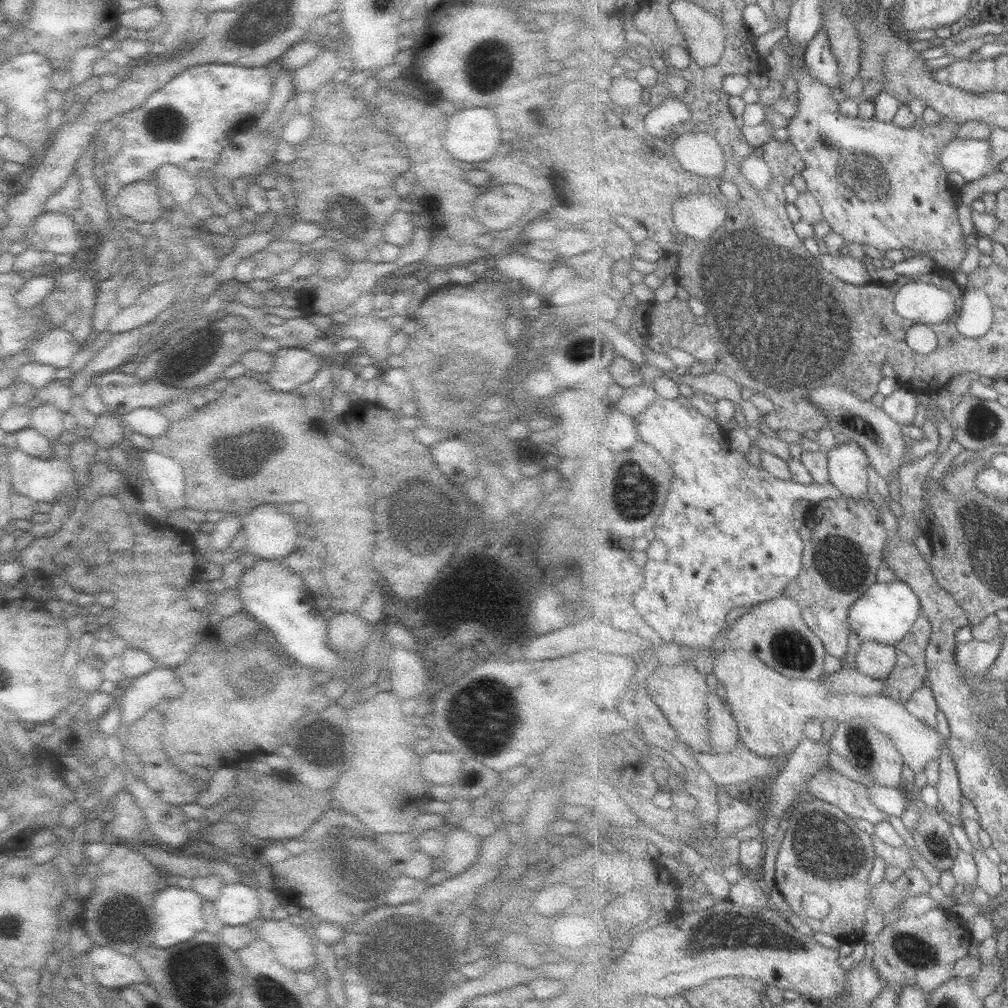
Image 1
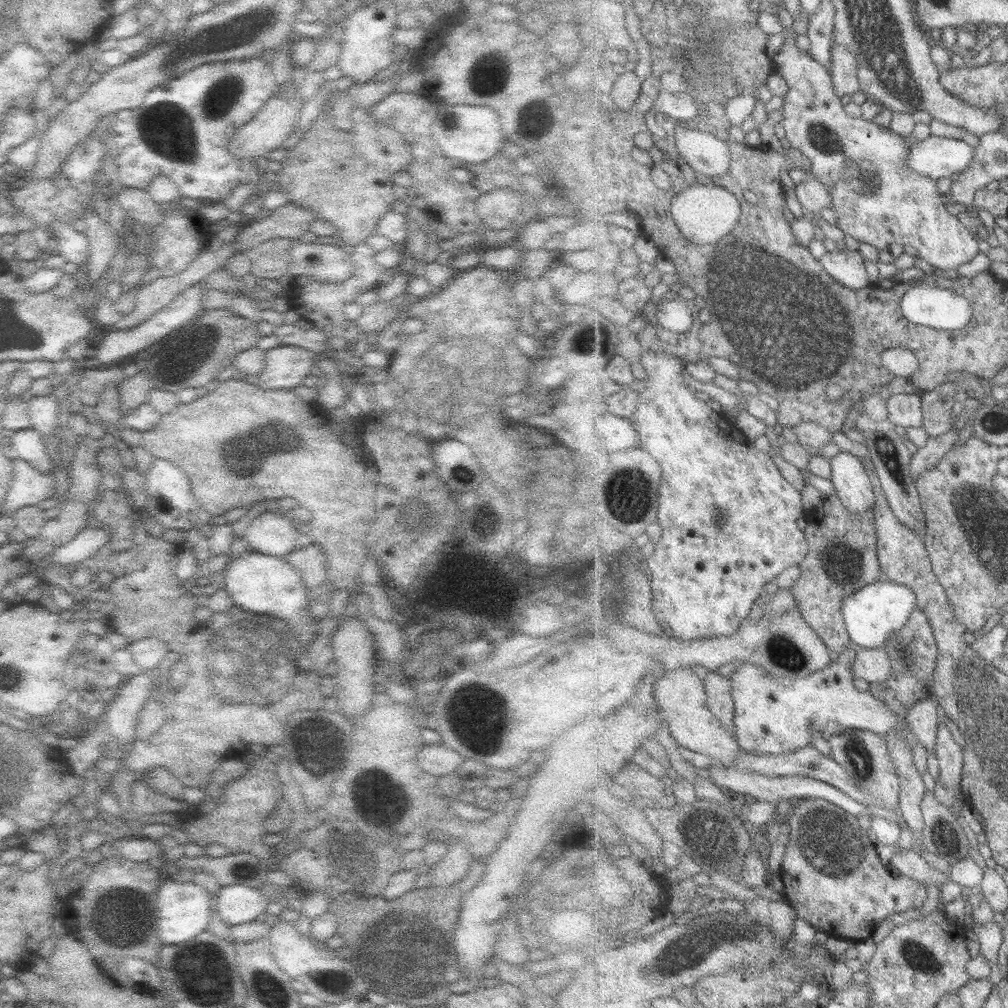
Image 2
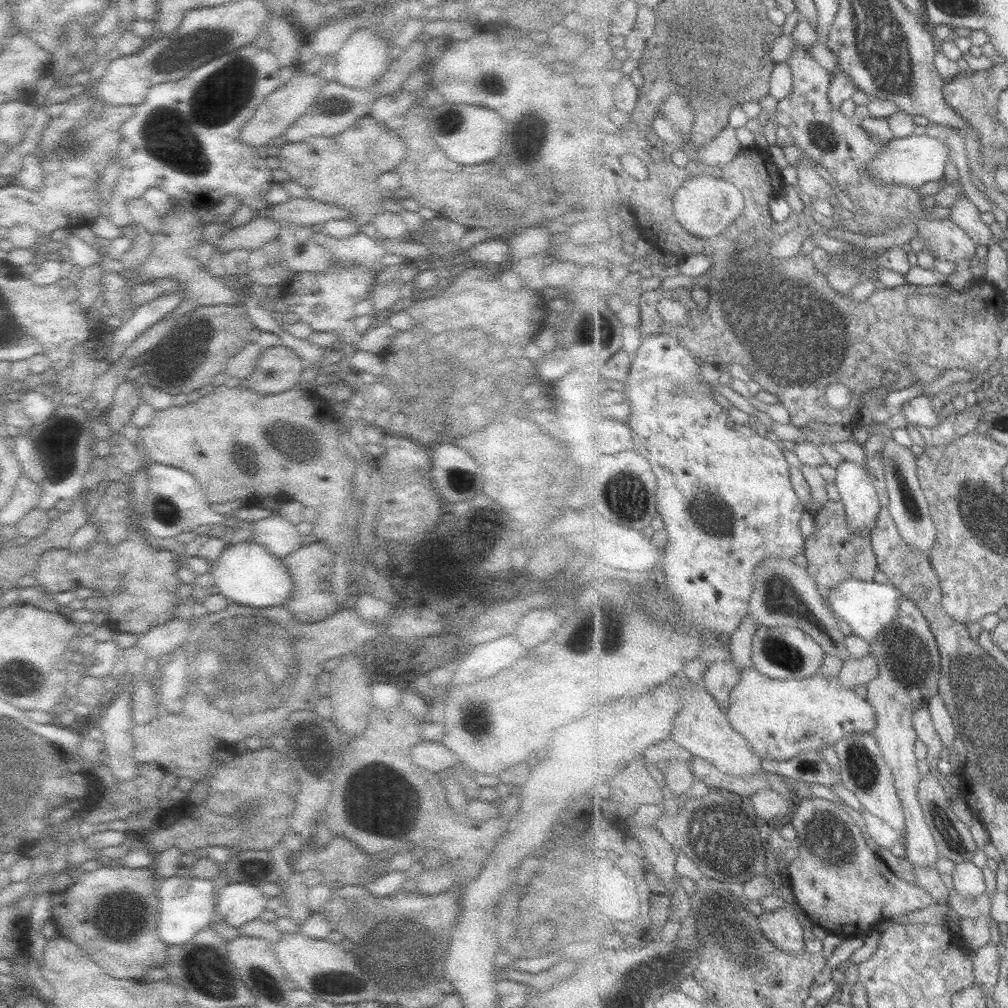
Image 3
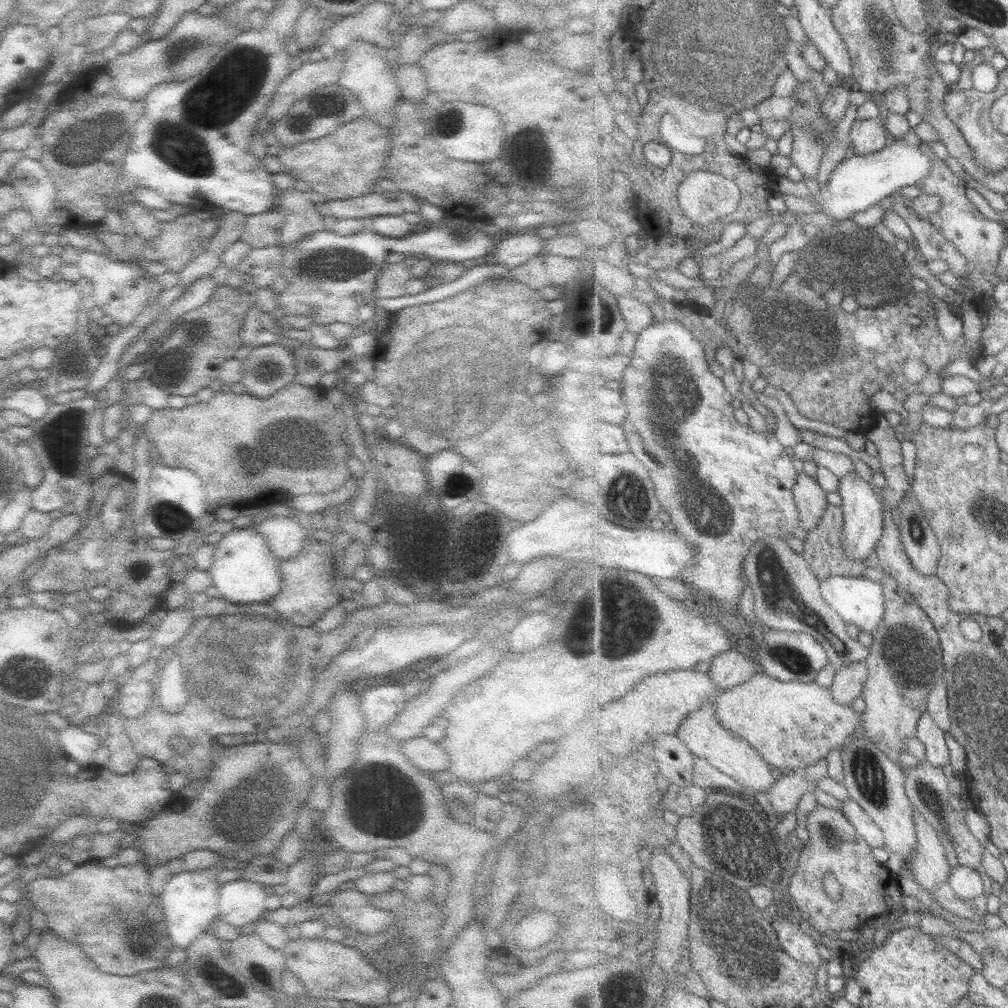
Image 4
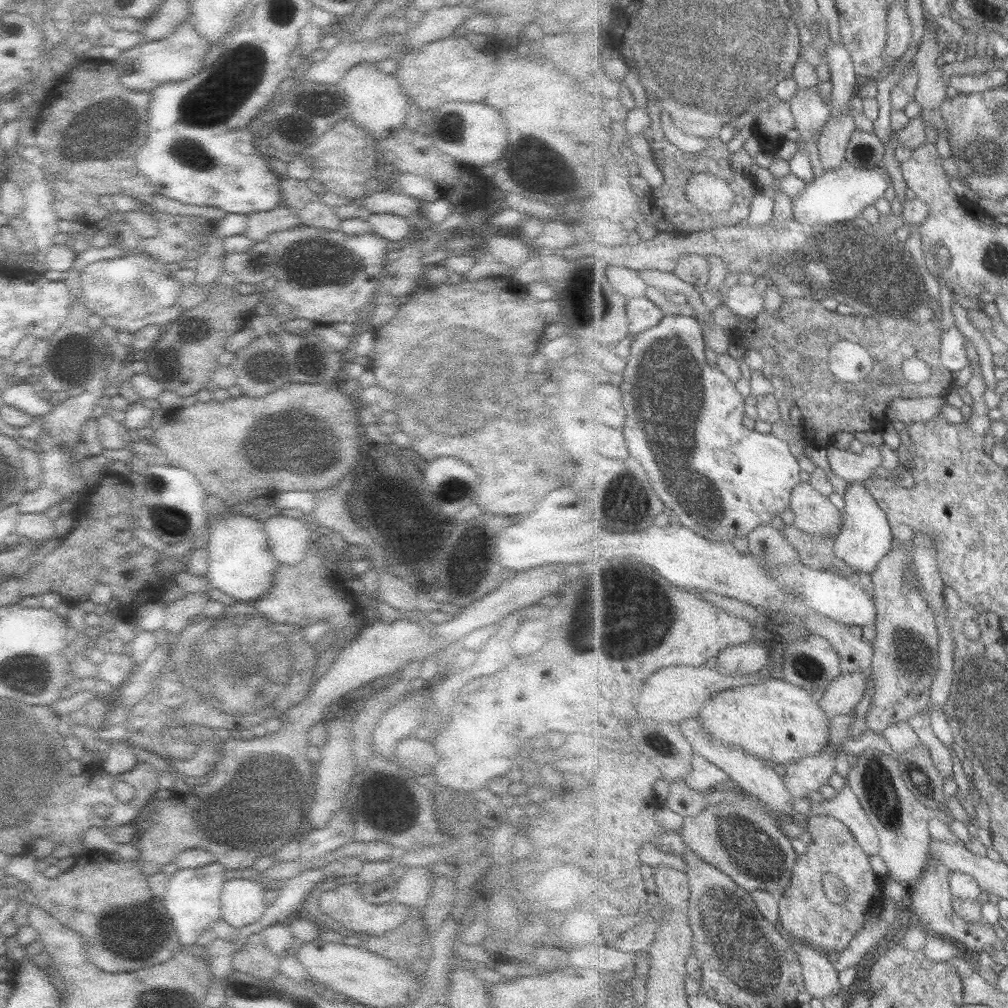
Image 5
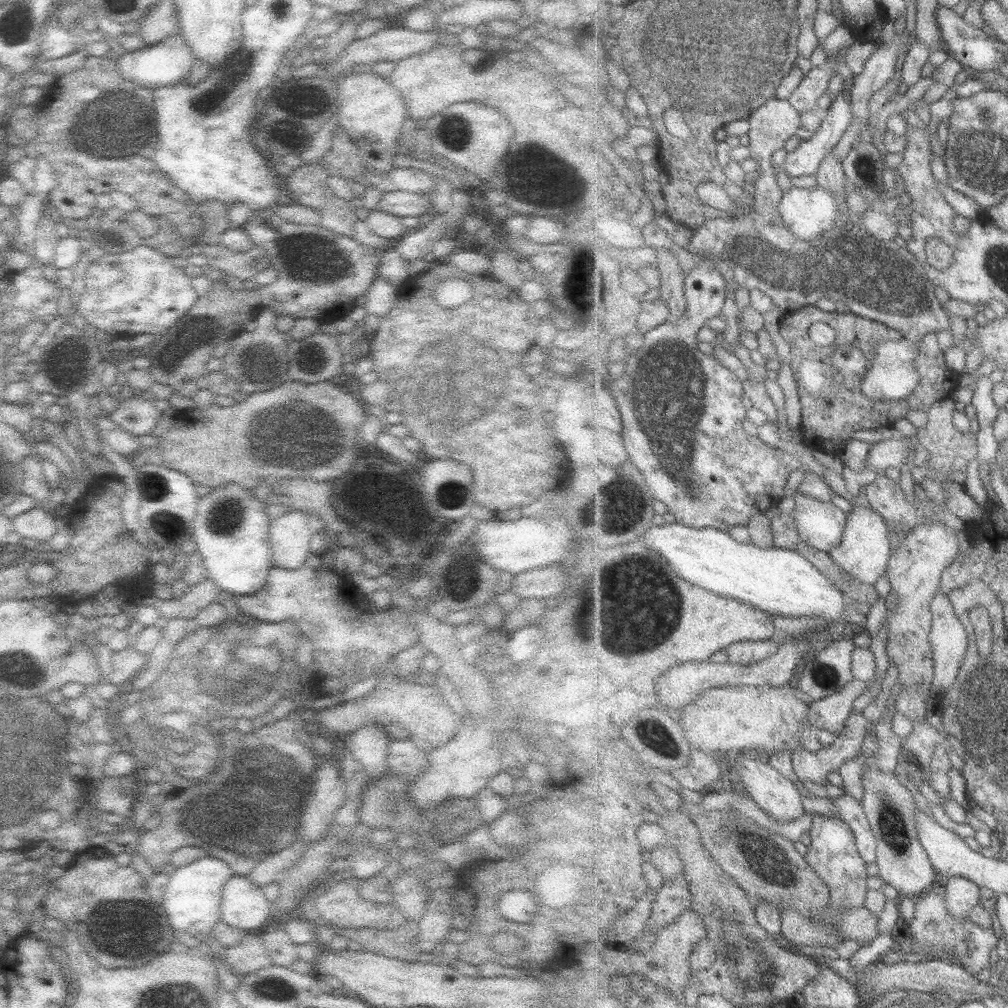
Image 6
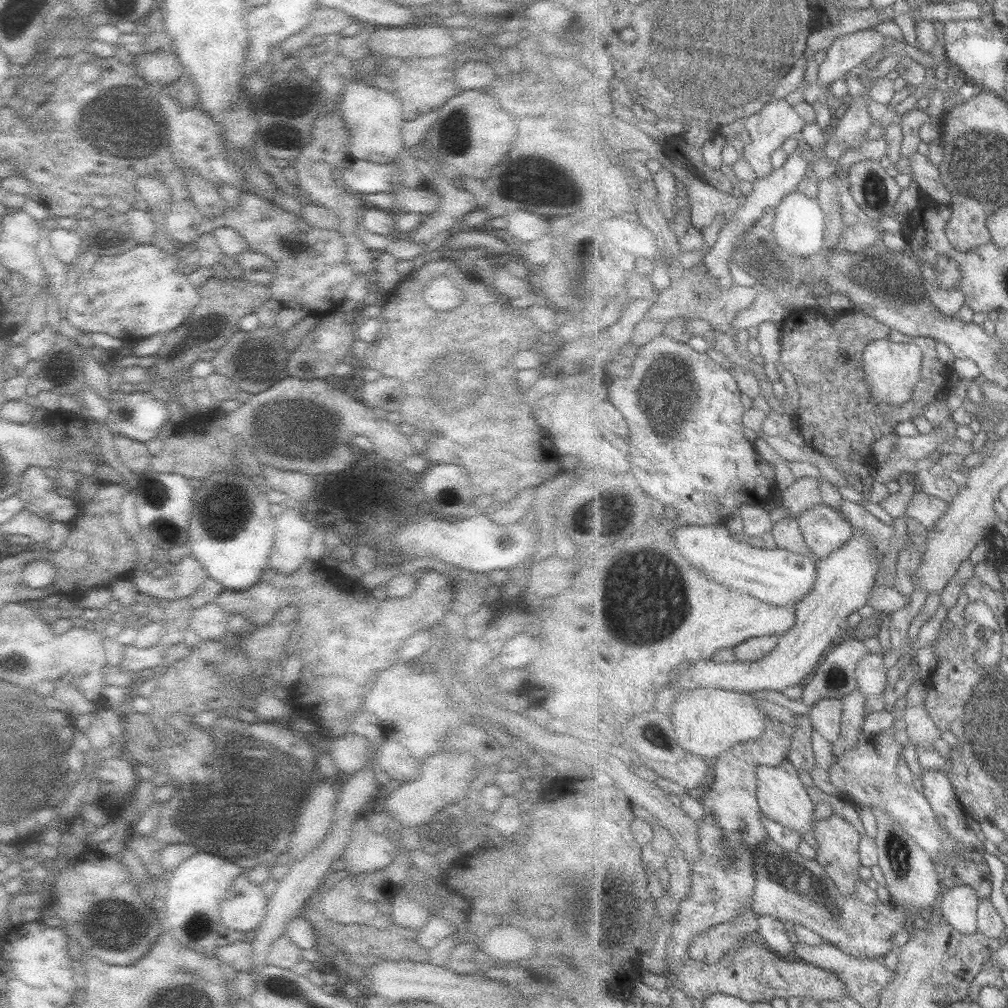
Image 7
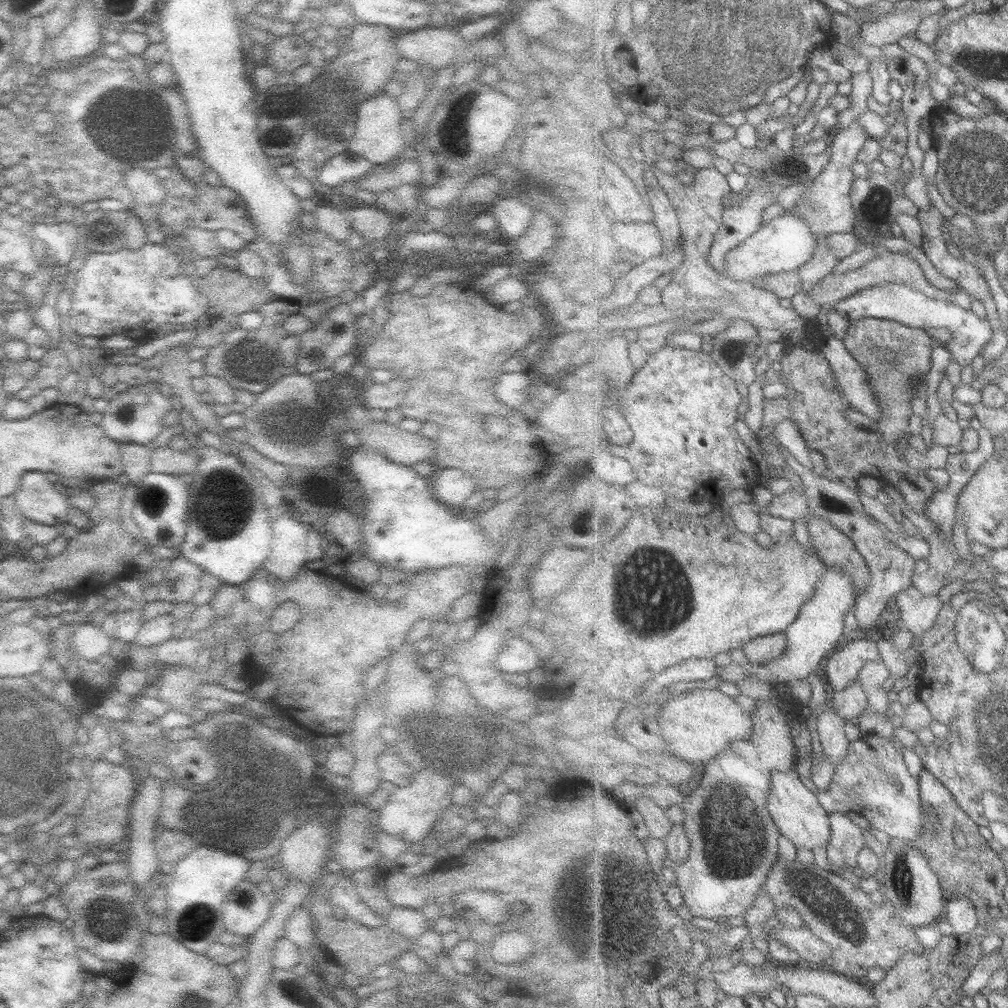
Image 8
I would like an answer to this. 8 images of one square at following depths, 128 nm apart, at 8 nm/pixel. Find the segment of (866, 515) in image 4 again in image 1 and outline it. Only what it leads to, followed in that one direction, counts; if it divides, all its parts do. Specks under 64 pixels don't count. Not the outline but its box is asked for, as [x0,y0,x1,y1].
[828,443,872,500]

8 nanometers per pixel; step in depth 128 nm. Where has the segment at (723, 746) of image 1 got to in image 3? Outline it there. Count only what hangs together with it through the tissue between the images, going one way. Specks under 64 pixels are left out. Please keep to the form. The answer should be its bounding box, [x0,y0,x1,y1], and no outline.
[705,661,742,704]

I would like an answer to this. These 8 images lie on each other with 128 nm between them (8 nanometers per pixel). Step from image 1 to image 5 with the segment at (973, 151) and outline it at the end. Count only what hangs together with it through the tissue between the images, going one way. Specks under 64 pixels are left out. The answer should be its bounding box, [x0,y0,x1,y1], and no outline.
[792,159,887,226]

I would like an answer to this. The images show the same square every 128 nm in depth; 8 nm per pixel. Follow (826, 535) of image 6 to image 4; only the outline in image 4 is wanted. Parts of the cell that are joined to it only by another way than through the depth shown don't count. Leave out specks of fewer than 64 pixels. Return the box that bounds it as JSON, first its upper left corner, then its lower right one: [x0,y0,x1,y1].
[794,472,830,532]

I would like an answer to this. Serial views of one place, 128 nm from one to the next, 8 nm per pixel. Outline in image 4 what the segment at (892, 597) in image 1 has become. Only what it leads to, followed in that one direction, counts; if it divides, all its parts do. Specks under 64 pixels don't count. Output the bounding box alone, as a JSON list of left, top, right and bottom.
[820,576,885,632]

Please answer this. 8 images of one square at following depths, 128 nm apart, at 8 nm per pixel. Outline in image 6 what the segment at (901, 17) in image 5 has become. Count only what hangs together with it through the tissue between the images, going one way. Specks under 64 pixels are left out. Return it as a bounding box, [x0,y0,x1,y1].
[849,31,902,120]

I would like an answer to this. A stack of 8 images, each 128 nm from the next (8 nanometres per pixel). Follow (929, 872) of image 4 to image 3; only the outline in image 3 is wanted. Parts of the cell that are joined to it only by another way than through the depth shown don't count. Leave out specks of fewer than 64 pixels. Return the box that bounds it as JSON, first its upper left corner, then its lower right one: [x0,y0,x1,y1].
[866,595,942,869]

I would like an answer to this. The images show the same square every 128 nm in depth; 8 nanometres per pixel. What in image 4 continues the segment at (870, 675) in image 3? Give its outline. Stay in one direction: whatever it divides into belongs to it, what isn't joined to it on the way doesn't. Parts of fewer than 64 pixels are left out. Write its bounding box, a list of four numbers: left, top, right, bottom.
[830,662,869,704]

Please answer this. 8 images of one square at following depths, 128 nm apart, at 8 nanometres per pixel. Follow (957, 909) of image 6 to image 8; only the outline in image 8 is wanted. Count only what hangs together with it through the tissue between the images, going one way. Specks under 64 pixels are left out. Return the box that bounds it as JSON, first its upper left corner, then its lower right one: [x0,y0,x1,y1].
[945,897,979,938]

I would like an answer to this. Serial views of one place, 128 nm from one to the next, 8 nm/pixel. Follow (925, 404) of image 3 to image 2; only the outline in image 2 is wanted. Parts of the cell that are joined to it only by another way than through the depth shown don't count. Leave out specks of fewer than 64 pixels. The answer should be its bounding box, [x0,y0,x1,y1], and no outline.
[887,394,923,428]

